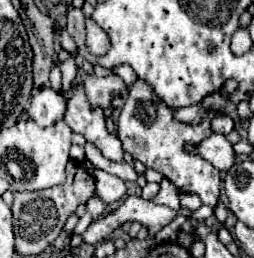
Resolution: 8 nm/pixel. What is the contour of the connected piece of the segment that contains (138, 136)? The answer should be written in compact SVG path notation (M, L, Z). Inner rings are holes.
M136 79L130 87L130 93L120 109L118 117L118 139L122 141L124 151L128 151L136 161L144 163L150 169L160 171L166 179L170 179L180 193L194 193L202 199L204 205L216 207L220 195L220 171L212 167L212 163L200 159L200 155L192 155L186 151L188 145L196 145L212 135L212 119L224 115L222 111L208 111L200 123L182 123L174 117L174 109L170 109L154 91L144 83L144 79Z

